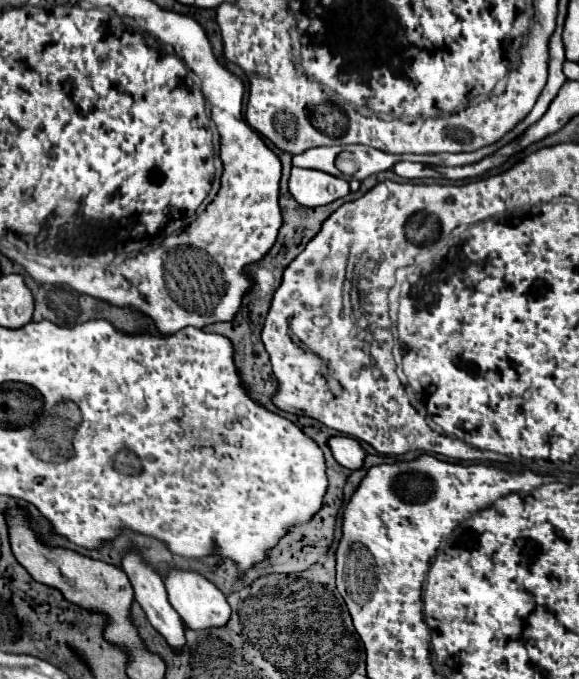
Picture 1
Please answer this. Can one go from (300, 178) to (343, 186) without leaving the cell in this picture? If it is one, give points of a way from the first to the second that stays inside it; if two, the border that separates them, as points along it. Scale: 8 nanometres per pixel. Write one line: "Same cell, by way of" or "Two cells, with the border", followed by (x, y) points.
Same cell, by way of (336, 182)

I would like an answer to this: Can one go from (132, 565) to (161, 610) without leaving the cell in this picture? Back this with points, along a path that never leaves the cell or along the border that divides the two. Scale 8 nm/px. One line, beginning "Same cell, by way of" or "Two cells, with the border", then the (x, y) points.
Same cell, by way of (149, 587)

